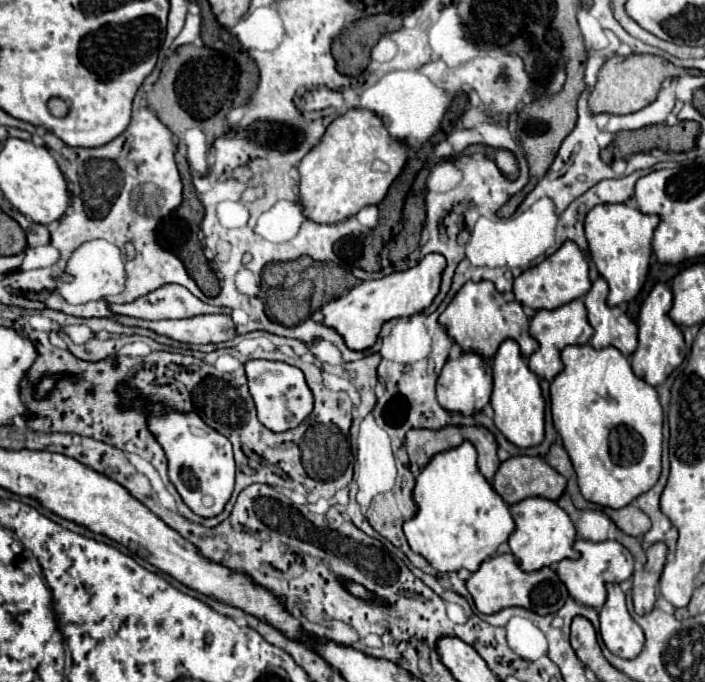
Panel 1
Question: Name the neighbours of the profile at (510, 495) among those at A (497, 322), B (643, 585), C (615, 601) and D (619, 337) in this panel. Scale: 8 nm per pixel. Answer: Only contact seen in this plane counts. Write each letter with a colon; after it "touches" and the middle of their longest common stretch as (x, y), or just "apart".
A: apart
B: apart
C: apart
D: apart

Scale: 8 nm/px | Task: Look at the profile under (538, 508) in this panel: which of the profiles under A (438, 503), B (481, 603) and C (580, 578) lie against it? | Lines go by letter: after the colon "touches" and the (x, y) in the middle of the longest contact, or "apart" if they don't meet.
A: touches (513, 527)
B: touches (524, 569)
C: touches (570, 558)

